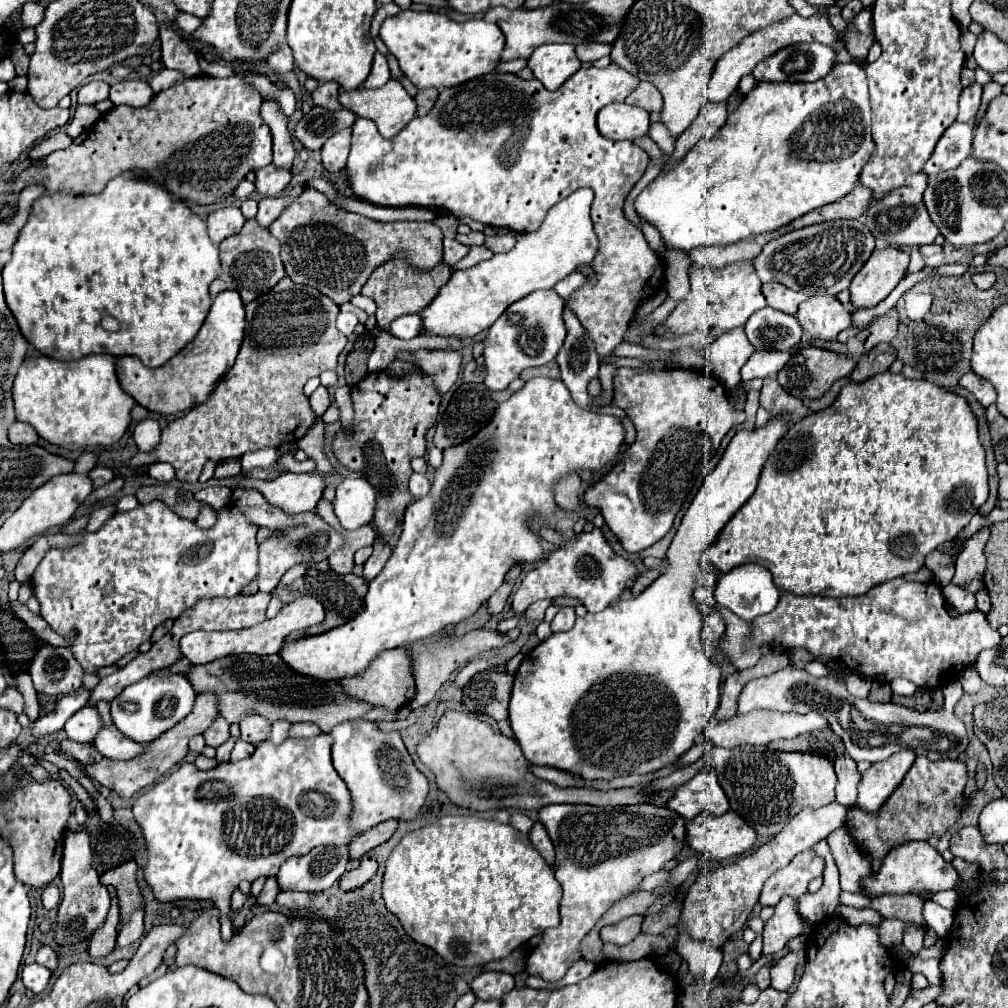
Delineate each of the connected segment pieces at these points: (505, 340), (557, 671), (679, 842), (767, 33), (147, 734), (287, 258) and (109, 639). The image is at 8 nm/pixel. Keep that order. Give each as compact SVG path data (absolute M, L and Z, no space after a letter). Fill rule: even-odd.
M535 291L525 295L517 303L511 303L507 311L493 323L493 327L483 337L483 357L485 357L485 385L495 391L507 389L507 385L519 377L519 373L527 367L545 365L555 359L559 353L563 339L565 339L565 325L563 325L563 299L553 291Z
M771 419L767 425L759 427L759 429L751 429L751 431L737 431L735 437L731 439L727 451L723 453L721 461L717 463L717 467L705 477L699 493L695 495L693 503L689 505L687 513L683 515L683 521L677 529L677 535L673 537L673 543L667 551L667 571L655 579L641 595L631 597L631 599L621 599L609 607L605 607L599 613L587 613L585 617L577 617L573 629L565 631L565 633L553 633L551 637L547 637L545 641L541 641L519 665L517 673L515 673L515 683L513 683L513 693L511 693L511 703L509 703L509 721L513 727L513 737L517 739L517 743L523 749L523 755L527 761L535 763L535 765L543 765L543 767L553 767L553 769L563 769L563 771L573 771L579 773L583 779L615 779L615 777L627 777L627 775L645 775L651 771L657 771L665 765L675 763L685 751L689 751L695 743L695 739L705 731L707 723L711 721L711 717L715 715L717 707L719 707L719 683L721 683L721 669L719 665L715 665L703 651L701 645L701 625L703 619L695 607L693 601L693 587L697 581L697 573L699 573L699 557L703 555L703 551L715 541L715 535L721 531L721 527L725 527L725 523L731 519L731 515L753 495L757 483L759 483L759 475L761 469L765 465L765 461L769 459L769 453L775 449L775 443L779 443L779 439L785 435L785 431L789 431L791 423L783 423L783 419Z
M651 803L625 805L625 807L593 807L593 805L547 805L539 811L539 821L547 827L547 833L555 845L555 877L563 887L561 897L561 923L555 929L547 929L541 943L527 957L527 973L545 981L559 981L569 967L581 959L581 943L595 923L613 907L619 899L637 891L641 881L663 869L663 865L675 859L687 839L687 821L667 807L655 807Z
M791 15L787 19L781 19L779 23L775 23L775 27L765 27L763 31L755 31L751 35L747 35L739 45L735 45L731 51L727 51L715 65L713 69L713 75L709 79L709 83L703 87L701 95L705 101L709 103L721 103L725 101L739 85L739 79L747 73L753 71L753 67L765 59L767 55L775 53L777 49L781 47L787 47L787 45L797 45L797 43L811 43L811 41L819 41L819 43L825 43L825 45L831 45L835 43L835 39L839 37L839 33L829 25L827 21L827 15L815 15L815 17L799 17L799 15Z
M153 673L129 687L123 689L117 699L111 701L111 717L115 727L127 735L129 739L135 739L137 743L149 743L157 739L161 733L175 727L181 719L185 719L191 713L193 701L197 693L193 691L191 683L181 673Z
M307 187L303 195L287 207L271 225L271 233L281 241L281 259L287 275L301 285L319 289L337 305L361 293L375 267L395 255L403 255L415 269L431 271L443 261L443 233L435 223L383 223L357 213L337 209L323 193Z
M151 501L151 503L145 503L145 505L137 505L133 511L127 511L127 513L115 513L109 521L105 521L105 525L95 531L95 533L87 533L83 537L83 541L77 545L77 547L71 547L69 551L59 551L59 549L51 549L43 561L37 565L35 573L33 573L33 587L35 587L35 595L37 595L37 601L39 601L39 607L41 607L41 617L61 635L69 633L69 631L75 631L77 633L77 639L75 643L71 645L71 651L75 653L77 661L83 665L83 669L87 673L95 673L95 669L99 667L105 667L105 665L113 665L117 663L123 655L131 653L131 651L137 651L139 645L143 641L149 641L151 639L151 633L155 631L157 625L165 623L167 619L177 619L183 611L191 609L197 601L201 599L213 599L213 597L233 597L233 595L239 595L241 589L251 583L257 575L257 541L255 541L255 533L257 533L257 527L243 515L243 511L239 511L235 505L225 505L217 511L217 523L209 529L201 529L195 521L189 521L185 517L179 517L177 513L173 513L163 501ZM55 577L63 577L65 581L65 597L61 599L53 599L49 595L49 587L53 585L53 579Z

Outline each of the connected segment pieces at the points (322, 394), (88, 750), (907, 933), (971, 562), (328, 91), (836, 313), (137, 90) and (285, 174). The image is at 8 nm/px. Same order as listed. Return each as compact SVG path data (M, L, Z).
M317 387L315 393L309 397L309 403L311 403L311 409L317 417L323 417L323 413L327 411L331 399L329 399L329 391L325 387Z
M65 739L59 743L59 749L63 753L67 753L69 757L73 757L75 761L83 763L83 765L89 765L89 763L97 763L101 757L99 751L95 751L89 743L77 743L77 741L71 741L71 739Z
M915 923L907 925L903 929L903 945L911 951L917 953L923 947L923 927L917 927Z
M989 527L977 531L971 539L965 541L963 551L957 555L957 571L951 583L955 585L969 585L975 577L983 577L985 573L985 555L983 555L983 547L989 539Z
M321 83L315 91L313 91L313 103L327 109L327 111L337 111L341 109L337 97L339 93L343 93L343 87L337 83Z
M815 295L799 305L797 321L807 335L831 341L851 325L851 313L839 303L837 297Z
M131 79L111 85L111 103L113 105L131 105L131 107L145 107L153 97L153 91L147 81Z
M273 165L263 167L261 171L255 173L255 187L257 193L261 193L263 197L277 197L291 181L291 171L287 169L279 169Z

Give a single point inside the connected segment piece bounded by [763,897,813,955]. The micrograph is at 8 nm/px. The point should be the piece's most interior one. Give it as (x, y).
(785, 924)

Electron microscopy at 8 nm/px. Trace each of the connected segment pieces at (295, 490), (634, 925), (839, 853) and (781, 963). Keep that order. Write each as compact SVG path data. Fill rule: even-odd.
M285 471L273 481L247 479L239 483L241 489L257 489L271 503L287 513L313 511L323 495L325 477L321 473L291 473Z
M641 915L625 917L619 923L605 925L601 929L601 939L607 941L607 943L613 943L613 945L623 947L623 945L631 943L641 933L641 923L643 923L643 917Z
M839 829L833 835L829 835L827 843L841 873L841 889L849 893L859 891L859 879L871 873L869 861L863 859L847 829Z
M787 953L771 966L771 986L775 989L789 989L795 981L795 967L805 961L805 953Z

